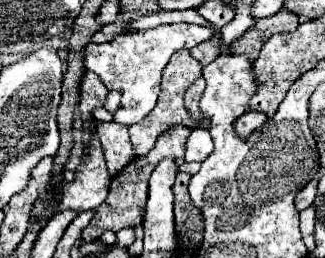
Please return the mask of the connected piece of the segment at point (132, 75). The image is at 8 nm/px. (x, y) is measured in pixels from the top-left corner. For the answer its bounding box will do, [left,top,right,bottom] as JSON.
[85,24,213,126]

